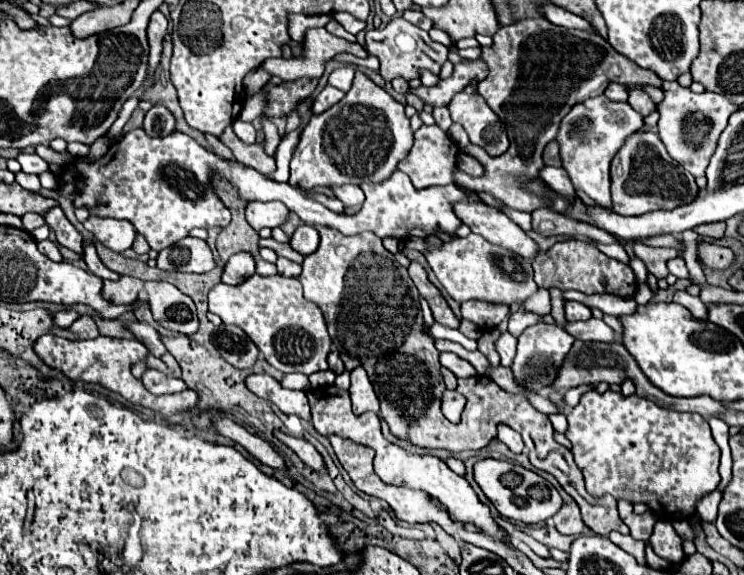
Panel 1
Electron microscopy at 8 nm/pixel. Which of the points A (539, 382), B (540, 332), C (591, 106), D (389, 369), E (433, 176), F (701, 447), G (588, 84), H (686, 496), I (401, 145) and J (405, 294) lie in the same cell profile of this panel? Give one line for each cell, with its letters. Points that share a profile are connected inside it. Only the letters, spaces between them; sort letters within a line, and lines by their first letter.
A B
C
D J
E
F H
G
I

